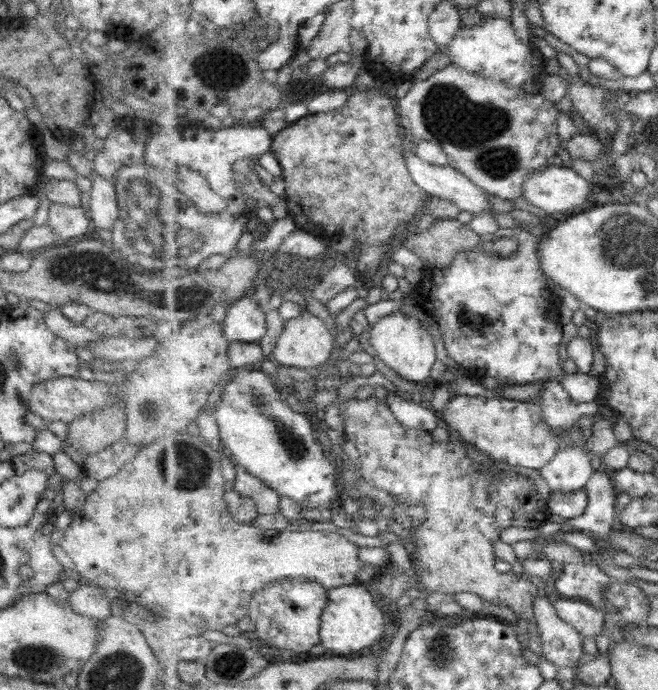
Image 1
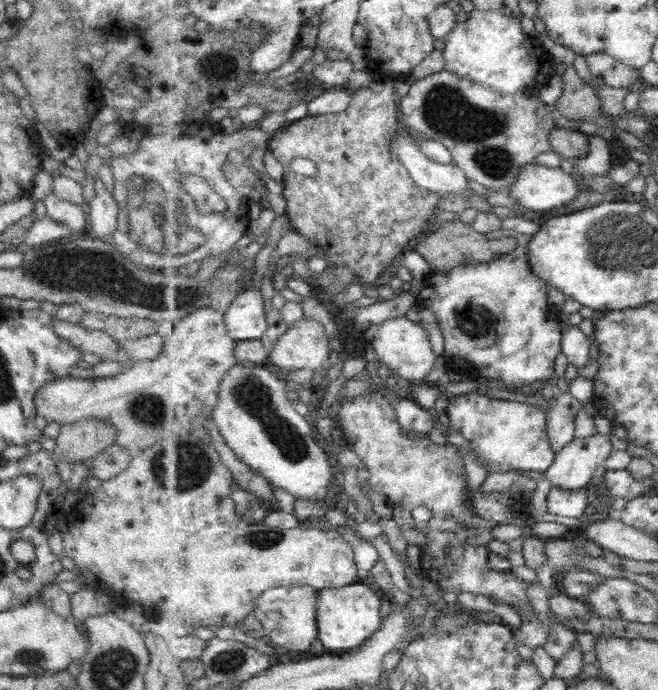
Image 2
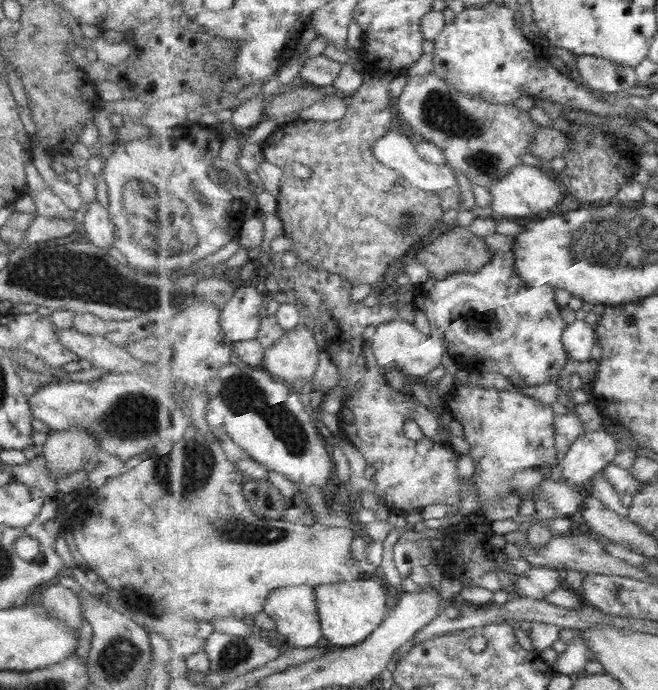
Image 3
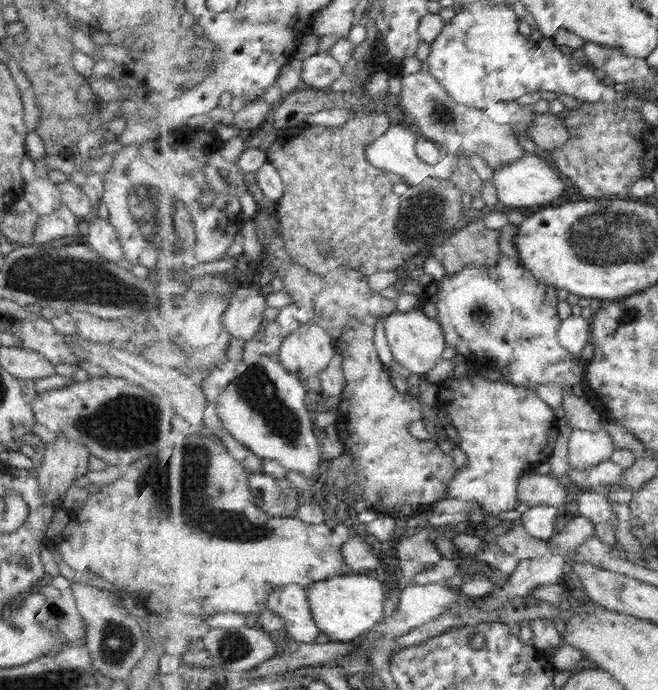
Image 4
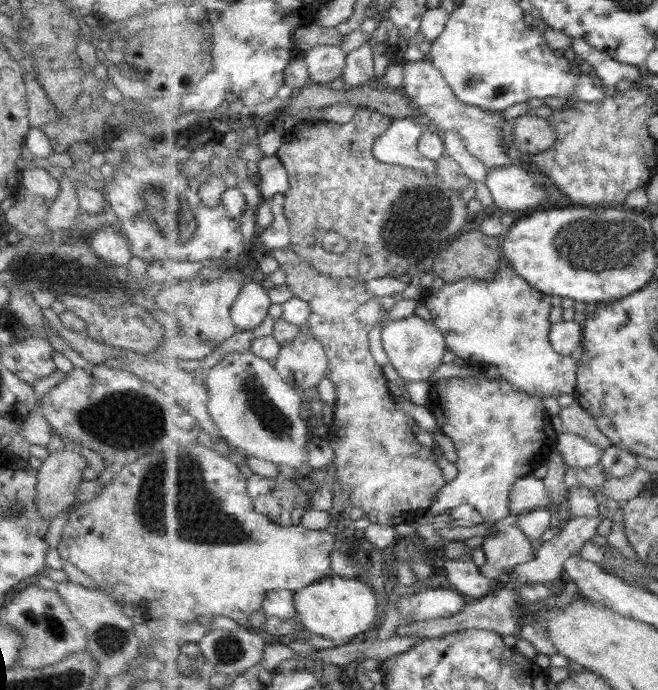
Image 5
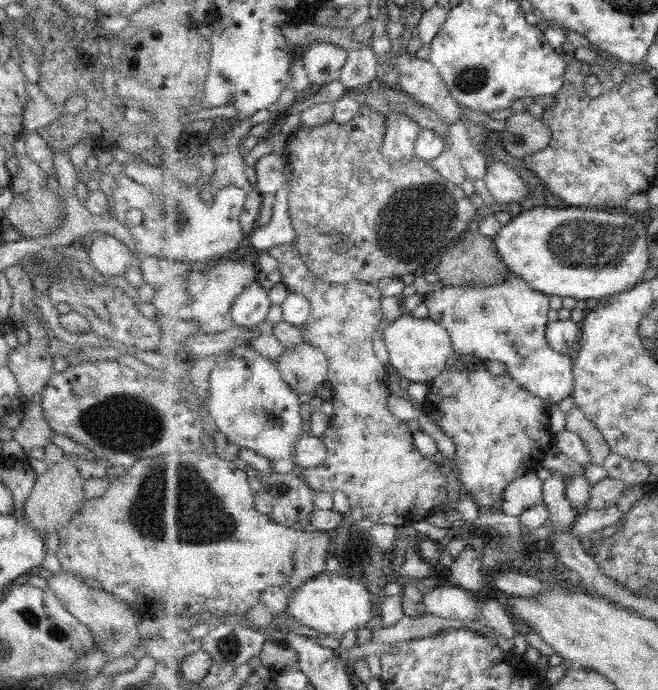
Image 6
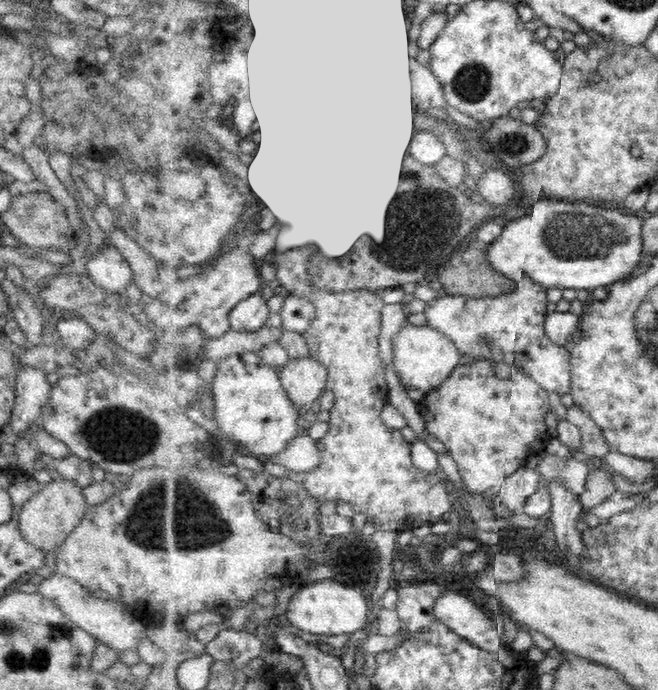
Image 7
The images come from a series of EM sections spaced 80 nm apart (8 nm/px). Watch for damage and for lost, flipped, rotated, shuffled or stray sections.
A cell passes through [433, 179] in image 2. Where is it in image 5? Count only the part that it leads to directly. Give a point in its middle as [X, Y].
[400, 145]

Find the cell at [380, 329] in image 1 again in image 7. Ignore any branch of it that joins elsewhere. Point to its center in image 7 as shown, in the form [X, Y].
[425, 358]

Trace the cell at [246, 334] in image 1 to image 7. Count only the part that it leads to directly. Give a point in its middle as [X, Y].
[252, 313]

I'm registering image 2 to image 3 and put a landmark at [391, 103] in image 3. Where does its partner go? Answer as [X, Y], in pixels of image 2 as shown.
[397, 100]

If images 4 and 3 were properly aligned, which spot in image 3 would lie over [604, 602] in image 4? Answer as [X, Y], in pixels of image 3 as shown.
[605, 605]

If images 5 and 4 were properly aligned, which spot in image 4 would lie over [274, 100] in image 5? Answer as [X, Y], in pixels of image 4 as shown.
[269, 106]

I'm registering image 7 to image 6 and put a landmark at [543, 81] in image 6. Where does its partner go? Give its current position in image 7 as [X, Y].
[542, 88]

